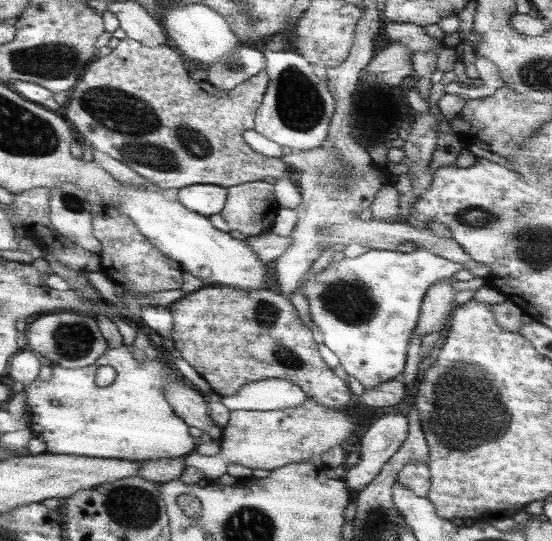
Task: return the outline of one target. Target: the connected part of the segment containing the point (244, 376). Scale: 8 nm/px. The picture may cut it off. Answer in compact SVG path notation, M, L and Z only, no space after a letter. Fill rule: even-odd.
M203 286L171 304L173 316L172 340L182 357L221 397L232 396L244 384L267 379L288 380L300 387L308 399L322 407L342 410L352 403L350 388L340 376L331 370L319 354L313 333L298 317L298 311L289 298L266 289L248 291L232 287Z

